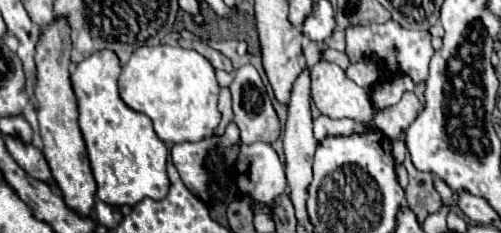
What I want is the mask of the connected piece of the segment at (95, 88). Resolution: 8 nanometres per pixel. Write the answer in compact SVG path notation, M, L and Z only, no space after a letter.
M97 51L75 65L71 85L79 105L79 127L97 181L97 197L109 205L137 205L143 197L161 201L169 193L169 149L153 131L147 115L129 109L117 93L121 65L113 51Z

